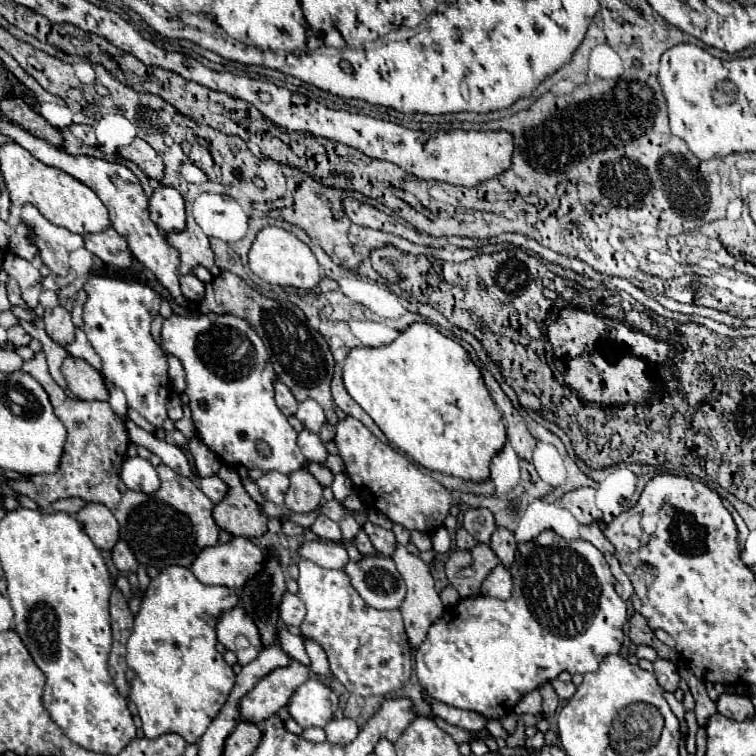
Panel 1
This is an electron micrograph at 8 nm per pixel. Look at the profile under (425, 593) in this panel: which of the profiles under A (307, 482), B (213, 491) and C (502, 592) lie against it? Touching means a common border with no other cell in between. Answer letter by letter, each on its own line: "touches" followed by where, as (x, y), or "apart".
A: apart
B: apart
C: apart

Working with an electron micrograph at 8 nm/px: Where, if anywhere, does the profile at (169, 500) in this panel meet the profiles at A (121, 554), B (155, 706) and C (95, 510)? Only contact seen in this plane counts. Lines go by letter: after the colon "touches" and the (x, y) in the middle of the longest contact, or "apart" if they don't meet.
A: touches (131, 550)
B: touches (175, 565)
C: touches (111, 512)

